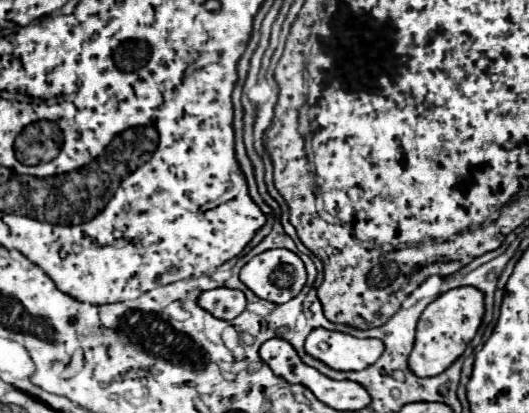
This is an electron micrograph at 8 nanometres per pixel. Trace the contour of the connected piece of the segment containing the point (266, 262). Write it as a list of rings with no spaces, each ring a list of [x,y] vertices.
[[[269,249],[261,255],[255,255],[249,263],[245,263],[241,273],[239,273],[239,279],[259,299],[265,299],[265,301],[271,301],[271,303],[287,303],[289,299],[293,299],[303,289],[307,273],[305,273],[303,261],[295,253],[291,253],[287,249]]]

